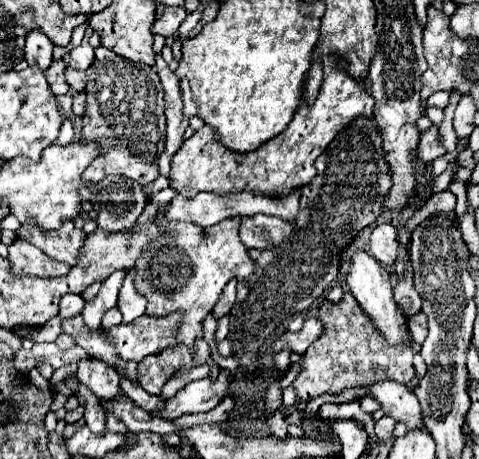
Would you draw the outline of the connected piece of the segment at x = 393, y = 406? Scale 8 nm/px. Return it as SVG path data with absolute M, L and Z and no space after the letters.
M375 380L367 384L365 390L367 396L383 406L383 412L387 416L393 416L397 422L407 424L407 430L419 428L423 424L419 400L405 384L399 384L395 380Z

